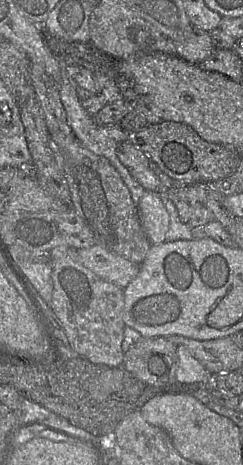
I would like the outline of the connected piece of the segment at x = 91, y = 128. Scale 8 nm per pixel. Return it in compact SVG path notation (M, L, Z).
M62 66L62 80L57 84L61 103L65 109L67 115L67 123L72 129L76 139L82 144L83 147L91 151L92 153L105 157L111 165L120 174L123 182L128 187L132 200L136 207L140 202L141 197L146 193L146 190L132 177L130 169L125 167L119 160L116 154L116 148L119 143L130 140L131 134L123 130L119 125L113 126L99 126L94 120L94 116L91 116L81 105L76 90L71 86L68 81L68 76L65 72L66 66Z

